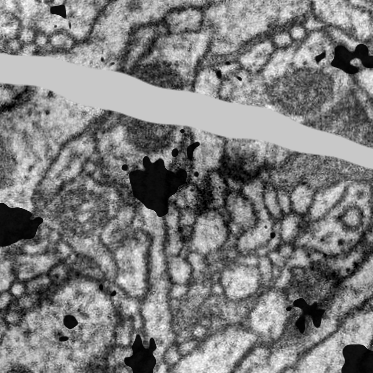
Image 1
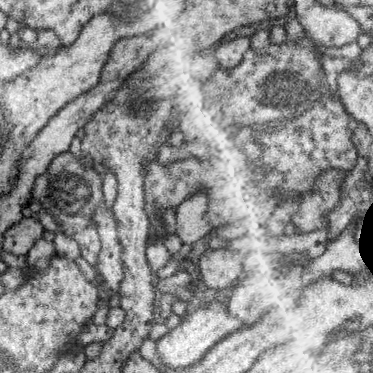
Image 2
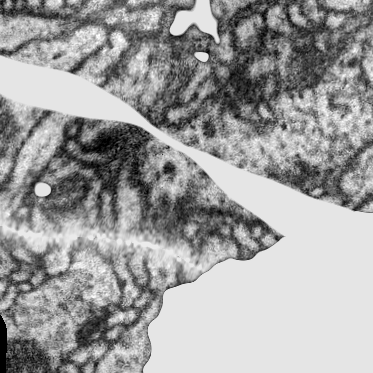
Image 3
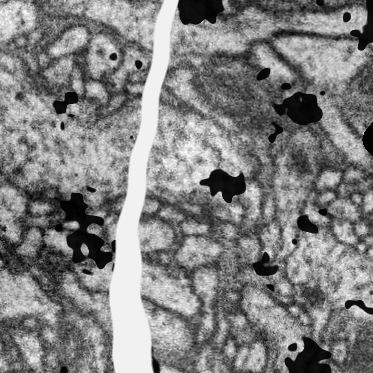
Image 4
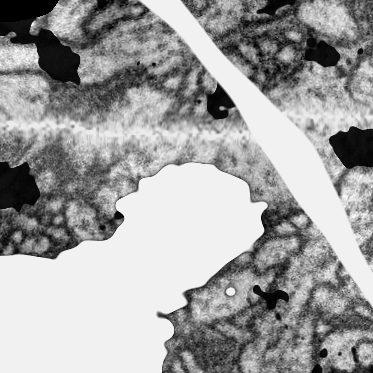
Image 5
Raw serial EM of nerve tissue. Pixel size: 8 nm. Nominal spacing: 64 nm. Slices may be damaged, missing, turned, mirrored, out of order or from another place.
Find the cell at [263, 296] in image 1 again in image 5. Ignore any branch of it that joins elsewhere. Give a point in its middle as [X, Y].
[273, 253]

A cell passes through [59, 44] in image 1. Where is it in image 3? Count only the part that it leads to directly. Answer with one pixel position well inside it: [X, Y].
[55, 4]

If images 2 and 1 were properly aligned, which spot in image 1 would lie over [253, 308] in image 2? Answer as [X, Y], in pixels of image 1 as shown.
[274, 319]

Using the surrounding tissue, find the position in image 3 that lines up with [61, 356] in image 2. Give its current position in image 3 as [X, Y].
[87, 342]

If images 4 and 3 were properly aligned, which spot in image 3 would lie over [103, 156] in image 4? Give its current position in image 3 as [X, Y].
[253, 148]

